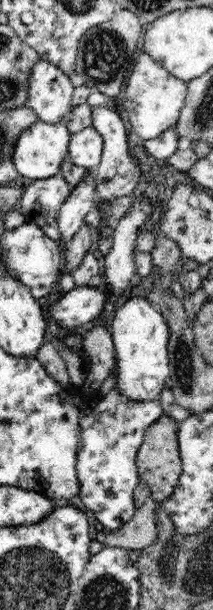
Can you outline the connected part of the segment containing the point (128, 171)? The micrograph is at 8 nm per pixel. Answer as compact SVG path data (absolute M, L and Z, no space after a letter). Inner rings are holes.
M102 105L92 106L92 108L92 127L98 131L104 140L101 161L95 169L96 194L98 198L98 206L96 208L99 210L102 218L113 225L114 220L108 219L108 215L104 213L106 206L108 206L107 204L112 199L131 196L134 188L138 186L138 182L142 180L142 170L138 161L128 154L128 134L126 134L126 128L119 112Z

